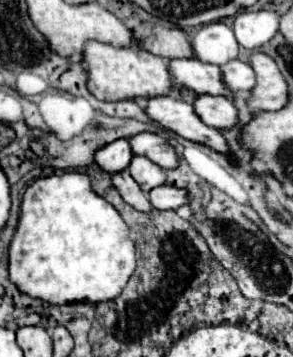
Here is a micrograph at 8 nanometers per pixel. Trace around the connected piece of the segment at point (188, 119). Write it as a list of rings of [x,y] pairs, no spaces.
[[[158,95],[158,97],[146,99],[146,115],[156,123],[160,123],[164,129],[174,131],[188,141],[198,141],[220,153],[228,151],[228,145],[222,133],[218,129],[204,125],[196,117],[192,105],[188,105],[186,101],[174,95]]]

